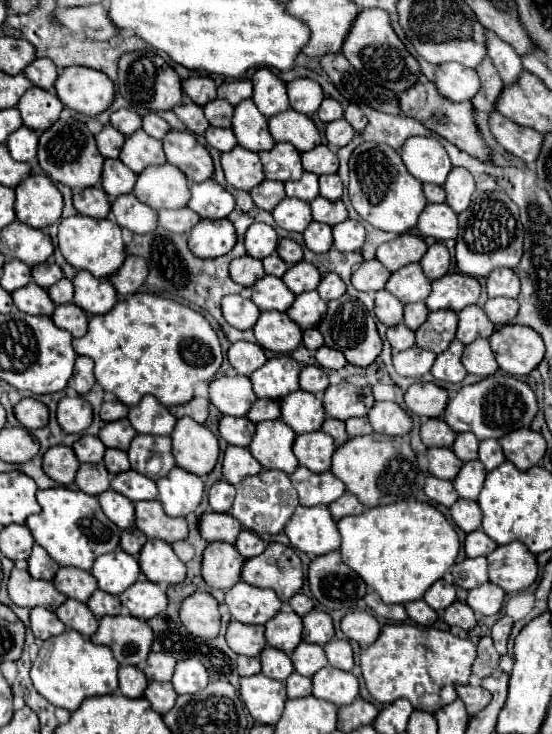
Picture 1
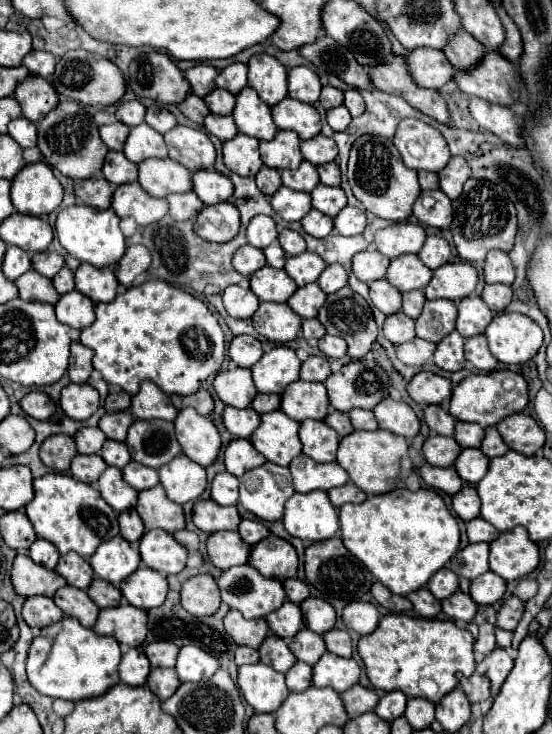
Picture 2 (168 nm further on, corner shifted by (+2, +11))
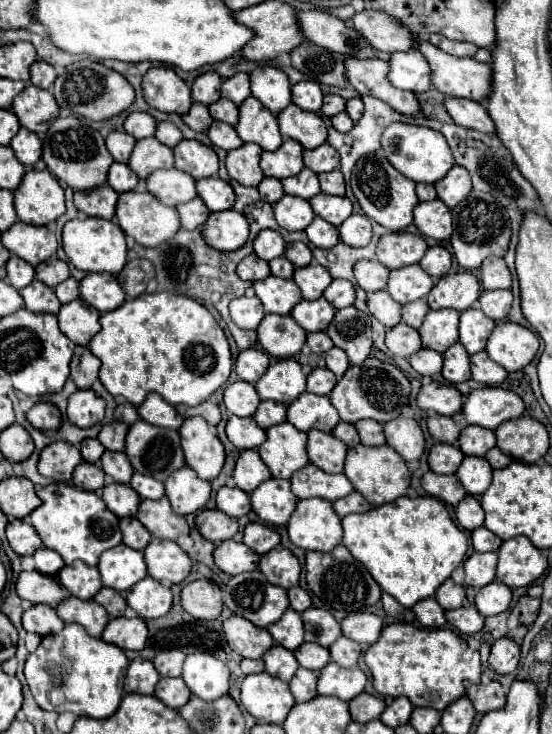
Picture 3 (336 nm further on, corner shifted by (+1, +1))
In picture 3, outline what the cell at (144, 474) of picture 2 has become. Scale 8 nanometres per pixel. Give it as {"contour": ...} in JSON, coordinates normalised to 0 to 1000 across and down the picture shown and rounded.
{"contour":[[[245,644],[237,650],[237,663],[252,672],[255,680],[292,680],[299,674],[292,655],[270,647],[255,647],[255,644]]]}

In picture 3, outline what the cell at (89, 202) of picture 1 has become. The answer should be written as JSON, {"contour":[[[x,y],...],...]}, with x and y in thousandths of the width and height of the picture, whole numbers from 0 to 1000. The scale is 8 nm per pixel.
{"contour":[[[183,252],[161,260],[136,260],[136,282],[154,287],[161,296],[187,296],[201,298],[208,293],[212,263],[197,252]]]}

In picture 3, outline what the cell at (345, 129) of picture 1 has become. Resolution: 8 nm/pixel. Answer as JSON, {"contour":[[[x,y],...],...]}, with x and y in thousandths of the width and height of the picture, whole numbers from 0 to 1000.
{"contour":[[[625,151],[614,154],[614,157],[607,157],[607,159],[600,159],[600,168],[603,168],[603,173],[607,173],[611,178],[618,178],[618,181],[636,178],[636,173],[639,173],[639,165],[636,165],[636,159],[632,159]]]}

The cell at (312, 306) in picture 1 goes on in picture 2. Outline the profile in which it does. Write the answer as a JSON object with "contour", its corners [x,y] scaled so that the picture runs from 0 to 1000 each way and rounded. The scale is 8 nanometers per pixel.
{"contour":[[[562,386],[554,391],[543,391],[525,407],[522,416],[547,432],[547,435],[562,435],[572,432],[580,418],[591,410],[591,399],[576,391],[576,386]]]}

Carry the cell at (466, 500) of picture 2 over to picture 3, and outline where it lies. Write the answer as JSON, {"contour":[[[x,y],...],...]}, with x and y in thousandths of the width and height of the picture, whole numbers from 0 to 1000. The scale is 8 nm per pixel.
{"contour":[[[846,674],[828,691],[824,691],[824,702],[828,702],[828,710],[839,721],[864,721],[875,715],[875,693],[871,693],[871,685],[864,677],[857,674]]]}

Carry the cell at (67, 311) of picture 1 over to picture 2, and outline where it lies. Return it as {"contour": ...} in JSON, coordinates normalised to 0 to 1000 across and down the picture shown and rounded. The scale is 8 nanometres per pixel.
{"contour":[[[141,396],[109,402],[98,418],[101,418],[105,437],[127,443],[130,448],[159,446],[170,437],[170,413]]]}

